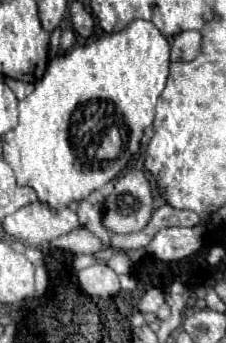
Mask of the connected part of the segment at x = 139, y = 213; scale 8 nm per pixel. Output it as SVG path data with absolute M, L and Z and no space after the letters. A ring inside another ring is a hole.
M135 169L121 177L105 205L107 213L103 217L103 225L111 233L141 231L153 213L153 193L145 171Z

